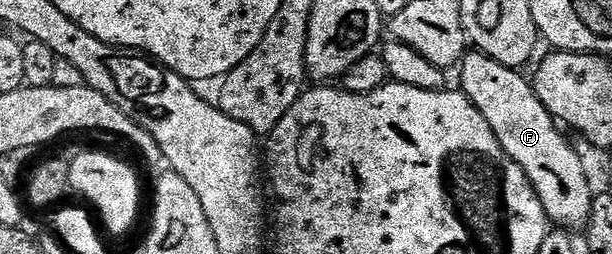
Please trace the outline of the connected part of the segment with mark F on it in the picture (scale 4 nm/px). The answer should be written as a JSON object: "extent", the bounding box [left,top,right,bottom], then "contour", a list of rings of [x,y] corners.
{"extent":[458,52,593,232],"contour":[[[480,52],[464,53],[458,70],[458,85],[481,112],[481,116],[485,116],[507,155],[521,164],[522,170],[535,185],[550,221],[556,227],[571,232],[575,232],[578,226],[586,227],[591,221],[593,201],[587,170],[578,152],[563,139],[556,119],[552,118],[545,104],[541,104],[535,95],[534,85],[528,79],[526,82],[518,69],[501,64]]]}

